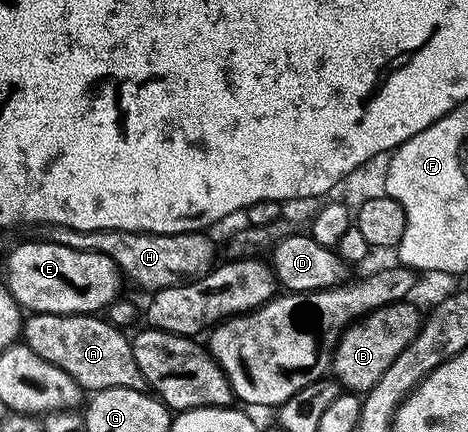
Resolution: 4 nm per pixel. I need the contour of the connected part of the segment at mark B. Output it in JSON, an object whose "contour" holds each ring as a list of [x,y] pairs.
{"contour":[[[406,300],[384,305],[359,318],[342,334],[334,349],[332,373],[339,386],[364,395],[378,382],[380,375],[396,363],[396,355],[416,339],[423,314]]]}

